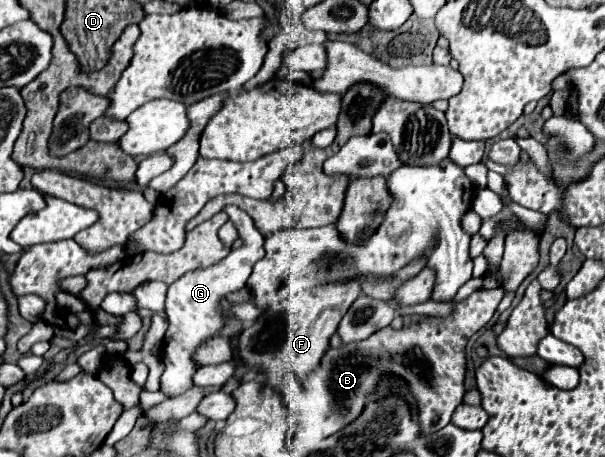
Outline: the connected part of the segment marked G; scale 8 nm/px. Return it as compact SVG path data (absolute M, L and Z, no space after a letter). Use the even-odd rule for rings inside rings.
M226 206L224 212L230 216L234 228L238 230L238 238L242 238L242 248L232 250L226 258L220 262L208 266L190 270L184 276L180 276L176 282L168 286L166 294L166 318L168 318L168 332L164 338L164 346L160 350L160 360L164 364L164 372L160 376L160 392L164 392L168 398L176 398L184 394L188 388L192 388L192 378L198 370L198 364L194 362L194 354L200 348L202 342L212 338L216 332L220 332L226 324L226 314L222 310L222 300L244 288L248 276L252 274L252 266L264 258L264 236L256 230L252 224L252 218L242 212L240 208Z

